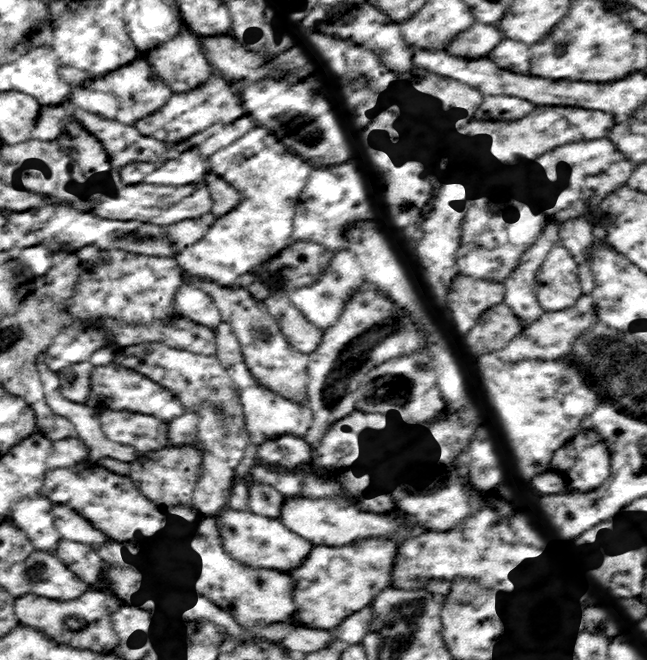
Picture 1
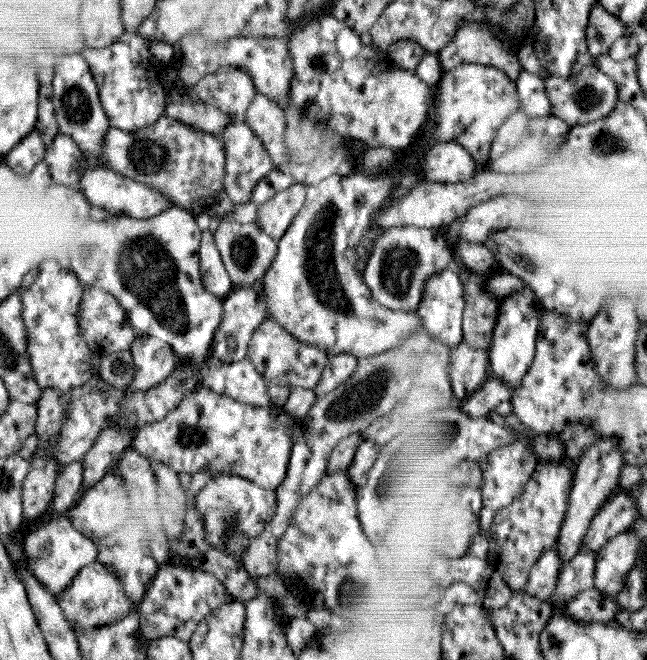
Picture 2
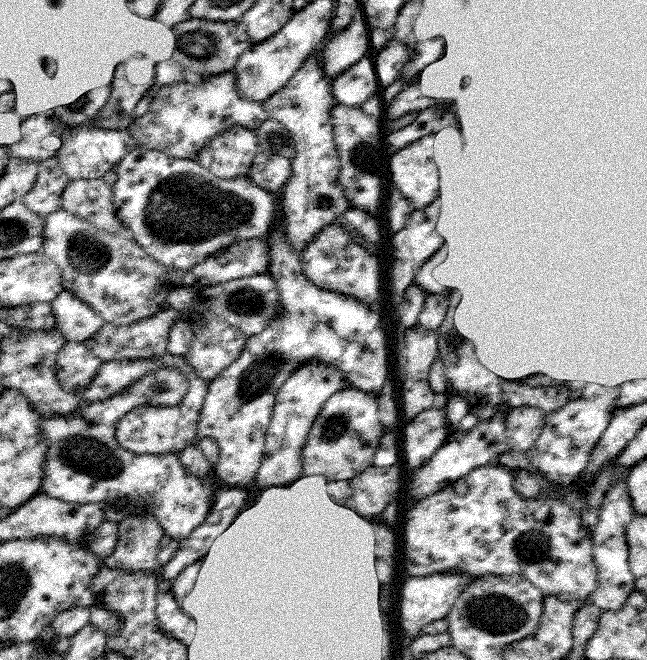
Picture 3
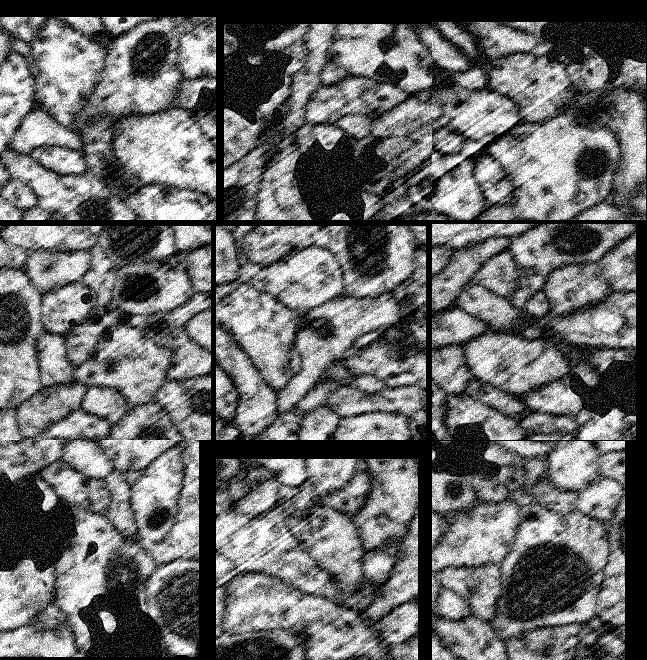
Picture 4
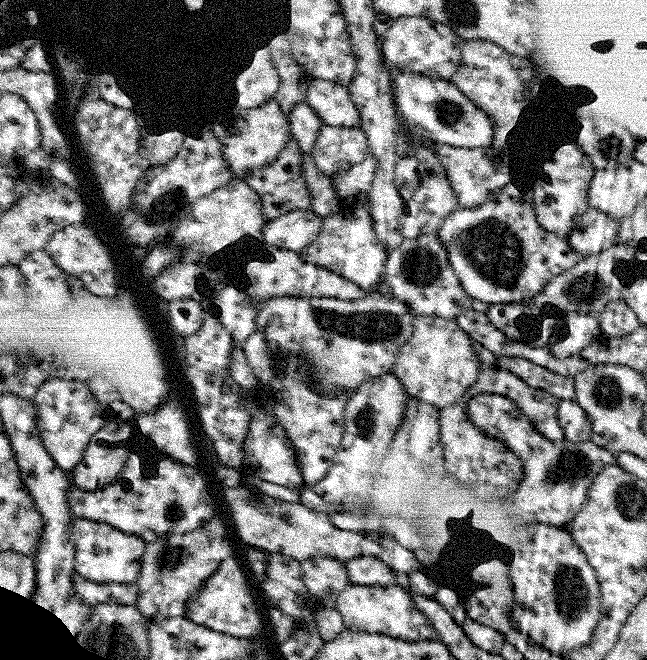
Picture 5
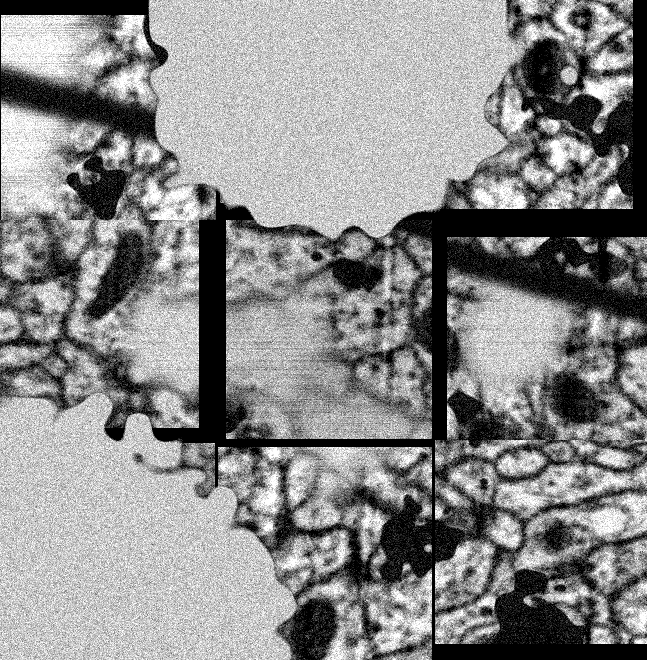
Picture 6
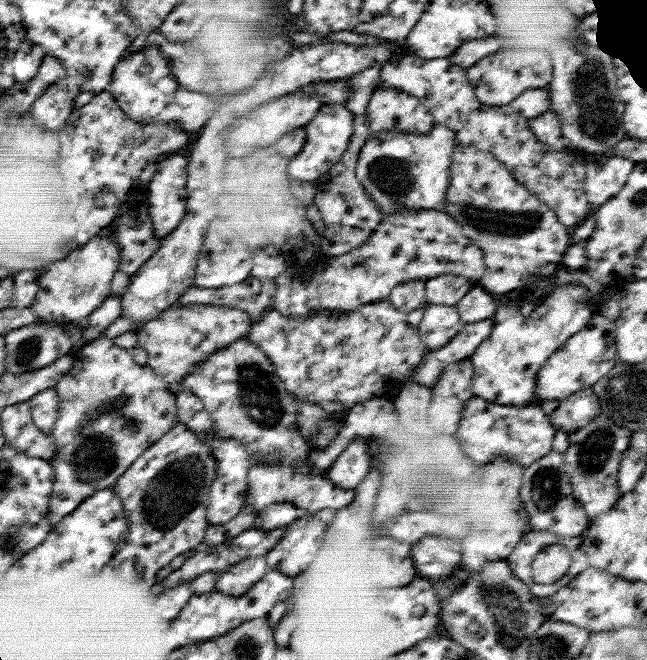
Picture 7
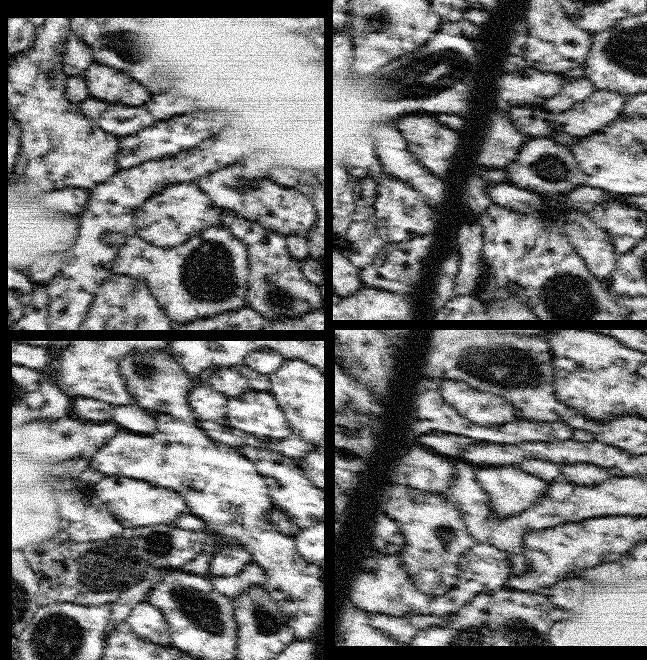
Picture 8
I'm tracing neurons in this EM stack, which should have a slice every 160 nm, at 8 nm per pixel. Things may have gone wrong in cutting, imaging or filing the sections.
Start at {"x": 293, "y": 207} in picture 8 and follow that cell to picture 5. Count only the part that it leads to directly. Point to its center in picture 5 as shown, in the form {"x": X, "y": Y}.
{"x": 305, "y": 126}

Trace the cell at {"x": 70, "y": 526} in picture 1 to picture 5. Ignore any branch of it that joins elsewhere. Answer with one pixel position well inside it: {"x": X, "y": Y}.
{"x": 8, "y": 285}

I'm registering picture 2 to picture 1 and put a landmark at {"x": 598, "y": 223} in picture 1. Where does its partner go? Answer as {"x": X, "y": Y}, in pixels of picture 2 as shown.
{"x": 168, "y": 55}

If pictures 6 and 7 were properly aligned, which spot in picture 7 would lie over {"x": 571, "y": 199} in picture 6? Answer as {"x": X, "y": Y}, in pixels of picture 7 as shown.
{"x": 5, "y": 329}

